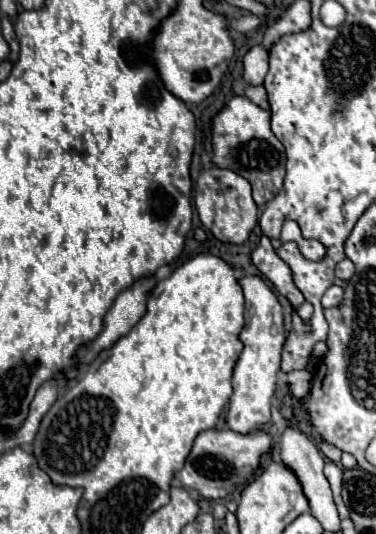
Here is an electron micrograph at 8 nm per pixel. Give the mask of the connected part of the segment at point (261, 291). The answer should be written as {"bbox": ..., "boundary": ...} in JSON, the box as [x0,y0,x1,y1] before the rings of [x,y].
{"bbox":[226,276,286,434],"boundary":[[[242,276],[238,282],[246,298],[246,314],[244,314],[246,324],[238,334],[238,340],[242,342],[242,352],[234,364],[234,374],[232,374],[234,394],[230,398],[226,424],[234,432],[246,434],[270,420],[270,406],[274,390],[278,386],[280,354],[286,340],[286,330],[284,330],[282,306],[276,294],[266,284],[266,280],[262,280],[260,276]]]}

